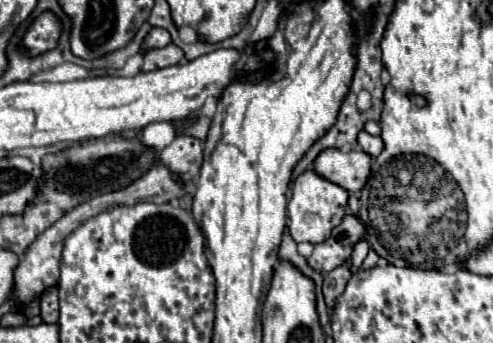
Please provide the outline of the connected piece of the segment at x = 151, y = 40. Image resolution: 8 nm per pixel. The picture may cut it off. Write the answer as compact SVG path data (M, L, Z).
M151 28L151 32L145 36L141 44L141 54L151 48L165 48L169 42L171 42L171 36L165 28Z

